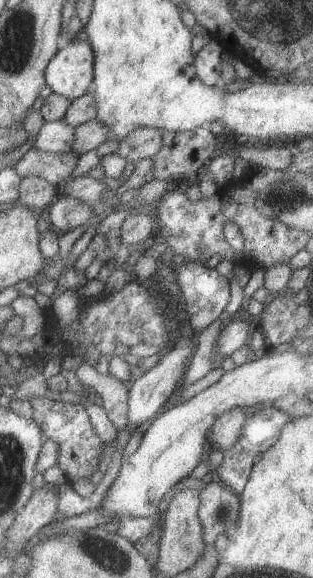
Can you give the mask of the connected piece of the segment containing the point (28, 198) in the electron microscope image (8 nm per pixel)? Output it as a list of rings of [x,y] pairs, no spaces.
[[[25,177],[22,180],[21,204],[43,210],[51,206],[60,195],[60,190],[48,180],[39,177]]]

